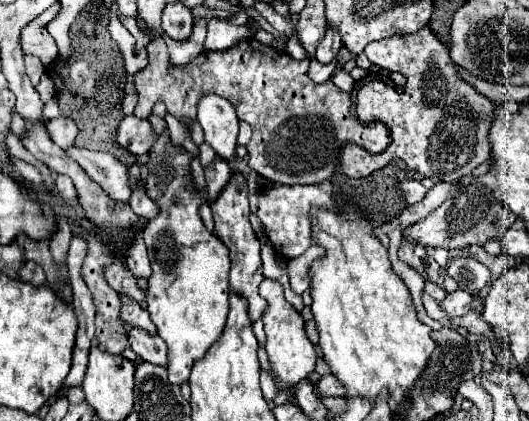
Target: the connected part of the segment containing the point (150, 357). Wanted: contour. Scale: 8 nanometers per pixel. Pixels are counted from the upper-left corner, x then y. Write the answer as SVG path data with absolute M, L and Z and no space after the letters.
M127 327L127 335L131 335L131 349L143 361L167 369L167 345L163 343L163 339L143 335L143 331L135 331L135 327Z

